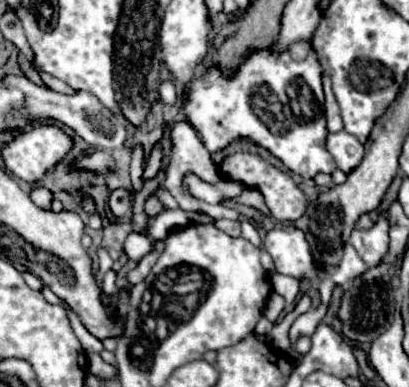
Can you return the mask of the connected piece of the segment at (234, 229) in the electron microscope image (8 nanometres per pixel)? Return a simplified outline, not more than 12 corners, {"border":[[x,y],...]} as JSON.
{"border":[[217,219],[214,223],[219,230],[232,237],[241,235],[239,221]]}

